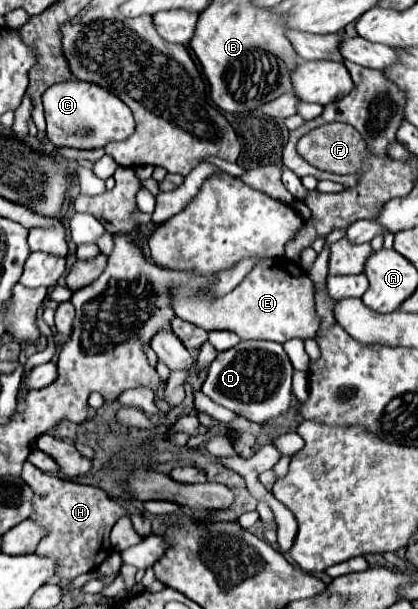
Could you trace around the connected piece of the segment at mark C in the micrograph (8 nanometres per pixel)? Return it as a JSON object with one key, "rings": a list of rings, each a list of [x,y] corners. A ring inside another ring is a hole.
{"rings":[[[68,80],[50,86],[42,94],[44,114],[46,114],[46,134],[54,146],[66,148],[104,148],[110,142],[124,140],[134,132],[134,118],[130,108],[106,88],[90,82]]]}

